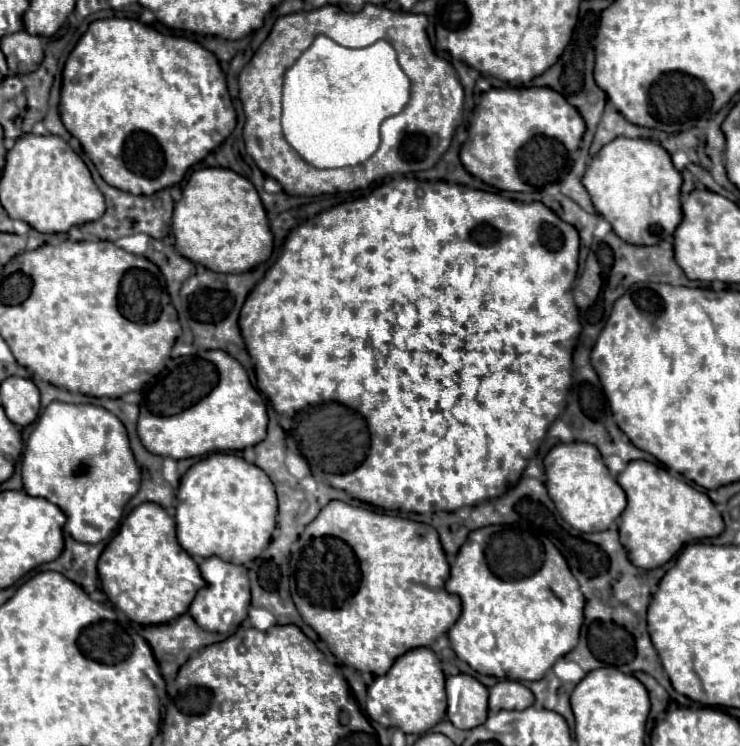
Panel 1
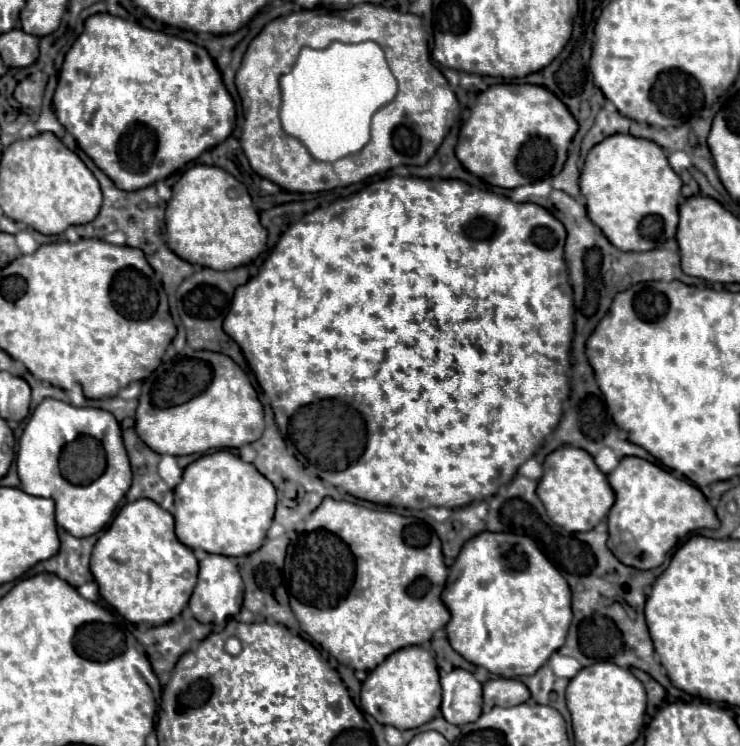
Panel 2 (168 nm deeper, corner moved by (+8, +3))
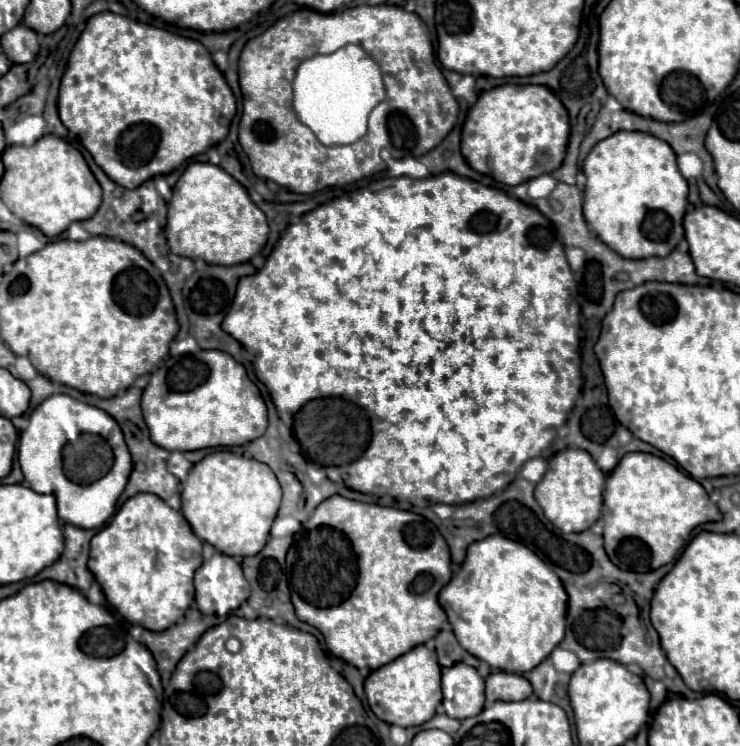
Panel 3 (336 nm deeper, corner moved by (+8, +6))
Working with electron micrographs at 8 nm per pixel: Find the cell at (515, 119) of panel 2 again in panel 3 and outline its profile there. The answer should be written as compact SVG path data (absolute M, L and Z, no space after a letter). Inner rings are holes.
M501 85L479 95L461 133L461 153L467 163L505 185L519 185L543 173L555 171L569 137L569 115L563 103L545 85ZM537 151L547 151L549 161L539 163Z

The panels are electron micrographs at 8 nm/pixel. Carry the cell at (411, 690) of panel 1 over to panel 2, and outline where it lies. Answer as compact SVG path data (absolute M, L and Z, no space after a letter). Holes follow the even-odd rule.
M423 646L401 648L387 656L383 664L371 670L363 682L360 694L361 708L379 724L391 724L399 730L419 728L439 714L441 686L435 656Z

